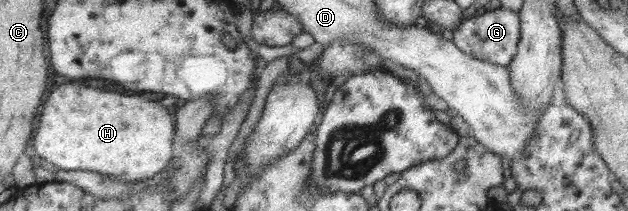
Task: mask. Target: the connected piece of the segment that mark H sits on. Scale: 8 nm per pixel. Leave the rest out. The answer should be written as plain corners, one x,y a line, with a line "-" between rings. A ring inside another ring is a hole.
68,81
66,84
60,84
55,90
52,90
51,92
48,93
48,97
46,98
46,102
42,104
42,112
40,112
40,118
38,118
38,128
36,128
36,132
34,132
34,136
32,139
32,148
34,149
34,152
45,162
50,162
50,164
54,165
58,169
62,170
69,170
69,171
94,171
94,172
99,172
100,175
108,175
111,179
122,179
123,181
130,181
131,183
139,181
139,180
144,180
144,179
149,179
150,177
153,177
156,172
161,171
162,169
165,168
166,163
168,162
168,159
172,156
174,156
175,152
175,144
173,141
173,132
174,132
174,127
173,127
173,117
170,116
170,112
168,112
167,108
164,108
164,106
160,106
160,103
156,104
156,102
152,102
152,100
146,100
144,96
128,96
125,93
120,93
120,92
115,92
114,90
106,90
106,88
111,88
111,87
102,87
102,88
94,88
94,87
89,87
84,85
84,82
82,81

